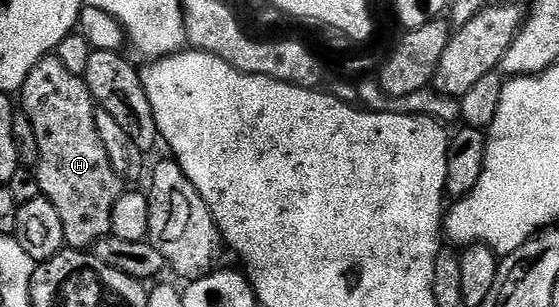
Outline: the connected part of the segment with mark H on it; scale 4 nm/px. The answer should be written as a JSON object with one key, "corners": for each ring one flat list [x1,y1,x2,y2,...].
{"corners":[[49,55,28,72,20,96,21,112,31,120,40,149,36,174,41,196,50,200,60,214,66,245,89,250,111,236,112,215,124,192,124,181,113,169,100,141,94,96,88,91,86,78,72,75,57,55]]}

